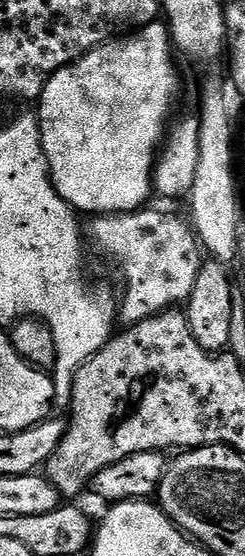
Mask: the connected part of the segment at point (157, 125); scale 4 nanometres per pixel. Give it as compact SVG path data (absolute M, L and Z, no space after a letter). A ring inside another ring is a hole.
M157 22L99 44L44 83L38 101L38 119L48 176L57 194L77 213L135 212L149 203L148 195L154 192L153 169L158 149L165 139L170 124L168 115L176 104L176 91L180 88L172 56L174 45L168 25Z

